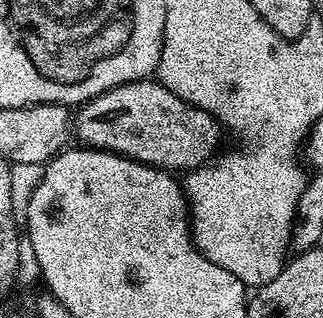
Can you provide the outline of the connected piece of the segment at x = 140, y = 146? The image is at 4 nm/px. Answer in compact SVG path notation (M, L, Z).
M143 79L117 85L96 95L90 101L83 101L73 114L72 133L75 138L82 140L79 142L83 146L91 149L115 153L142 165L153 165L155 169L189 171L207 164L219 152L218 140L221 139L222 133L224 134L224 129L208 111L189 105L184 99L180 99L180 95L168 91L168 87L164 87L161 81Z

